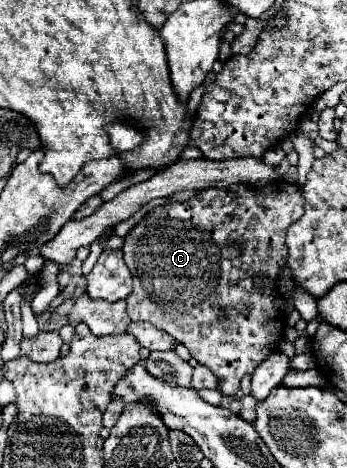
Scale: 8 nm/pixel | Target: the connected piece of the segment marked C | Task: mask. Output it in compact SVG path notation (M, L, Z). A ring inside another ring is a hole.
M272 182L272 184L266 184L262 188L252 188L252 186L244 186L244 184L238 184L238 186L230 186L230 188L222 188L222 190L216 190L216 188L210 188L210 190L200 190L192 200L188 202L168 202L168 204L162 204L154 210L150 210L138 226L134 226L126 238L124 238L124 258L126 258L126 264L132 272L132 278L134 278L134 292L126 298L128 302L128 314L134 322L150 322L154 324L156 328L168 332L176 342L184 344L188 350L190 350L190 356L210 368L214 372L214 376L218 378L218 390L224 394L224 396L234 396L240 388L240 380L242 376L246 374L252 374L256 370L256 366L260 362L264 362L264 358L268 358L268 354L276 352L278 350L278 342L280 338L284 336L284 326L286 326L286 314L282 312L280 306L274 304L274 300L278 298L276 294L276 284L278 284L278 274L282 272L282 268L286 266L286 256L288 256L288 248L286 248L286 230L290 224L294 224L296 220L300 220L304 214L304 198L302 198L302 188L296 186L296 184L288 184L288 182ZM254 276L262 278L262 284L264 284L264 290L256 290L256 284L254 284ZM220 308L224 308L226 316L224 318L218 318L220 314Z

